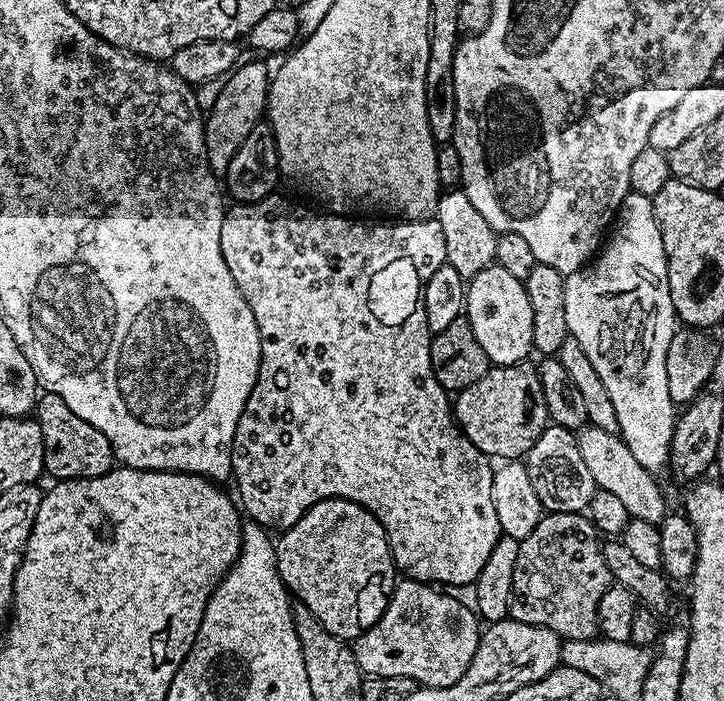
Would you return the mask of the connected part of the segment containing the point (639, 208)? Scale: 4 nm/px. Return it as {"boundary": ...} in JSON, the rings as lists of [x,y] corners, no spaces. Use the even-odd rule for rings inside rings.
{"boundary":[[[629,191],[620,204],[618,219],[602,251],[594,262],[569,274],[564,281],[564,289],[568,334],[576,339],[582,350],[586,350],[586,358],[594,362],[594,370],[598,370],[598,378],[602,378],[602,386],[610,394],[610,402],[614,402],[619,437],[648,472],[656,474],[659,468],[667,469],[678,408],[670,398],[670,386],[666,383],[666,350],[670,350],[670,338],[677,330],[678,317],[670,298],[666,250],[651,196]]]}

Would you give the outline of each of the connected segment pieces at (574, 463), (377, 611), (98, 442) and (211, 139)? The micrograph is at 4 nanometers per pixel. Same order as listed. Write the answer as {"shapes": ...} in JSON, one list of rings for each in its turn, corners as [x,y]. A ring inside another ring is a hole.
{"shapes":[[[[549,423],[546,430],[534,442],[534,446],[528,451],[526,457],[530,483],[534,485],[534,494],[538,494],[538,502],[542,505],[545,513],[549,512],[584,512],[594,498],[597,485],[589,467],[586,466],[585,459],[582,458],[579,450],[577,433],[570,428],[563,428],[557,424]]],[[[349,500],[318,502],[310,506],[310,510],[306,510],[298,522],[294,522],[294,526],[283,529],[276,540],[276,569],[289,593],[299,603],[305,604],[310,614],[314,614],[314,618],[318,618],[318,622],[330,630],[330,634],[345,642],[355,641],[357,636],[370,630],[378,618],[382,618],[388,609],[388,599],[398,583],[386,530],[382,530],[378,518],[370,514],[370,510]]],[[[44,392],[36,401],[34,418],[42,430],[42,446],[44,447],[44,472],[52,475],[53,481],[89,480],[112,471],[114,453],[112,444],[86,418],[78,418],[62,398],[53,392]]],[[[260,60],[241,63],[232,69],[225,82],[225,88],[218,95],[212,109],[206,112],[204,122],[204,145],[206,158],[213,172],[223,174],[230,166],[230,158],[242,146],[246,134],[254,130],[256,124],[261,123],[268,106],[268,86],[270,83],[270,68]]]]}

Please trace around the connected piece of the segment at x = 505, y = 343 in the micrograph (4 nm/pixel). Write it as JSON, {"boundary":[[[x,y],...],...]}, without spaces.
{"boundary":[[[493,266],[467,281],[466,287],[466,317],[489,361],[496,366],[527,361],[528,352],[533,351],[534,318],[530,314],[530,298],[526,298],[524,281],[514,278],[514,274],[509,274],[507,270]]]}

